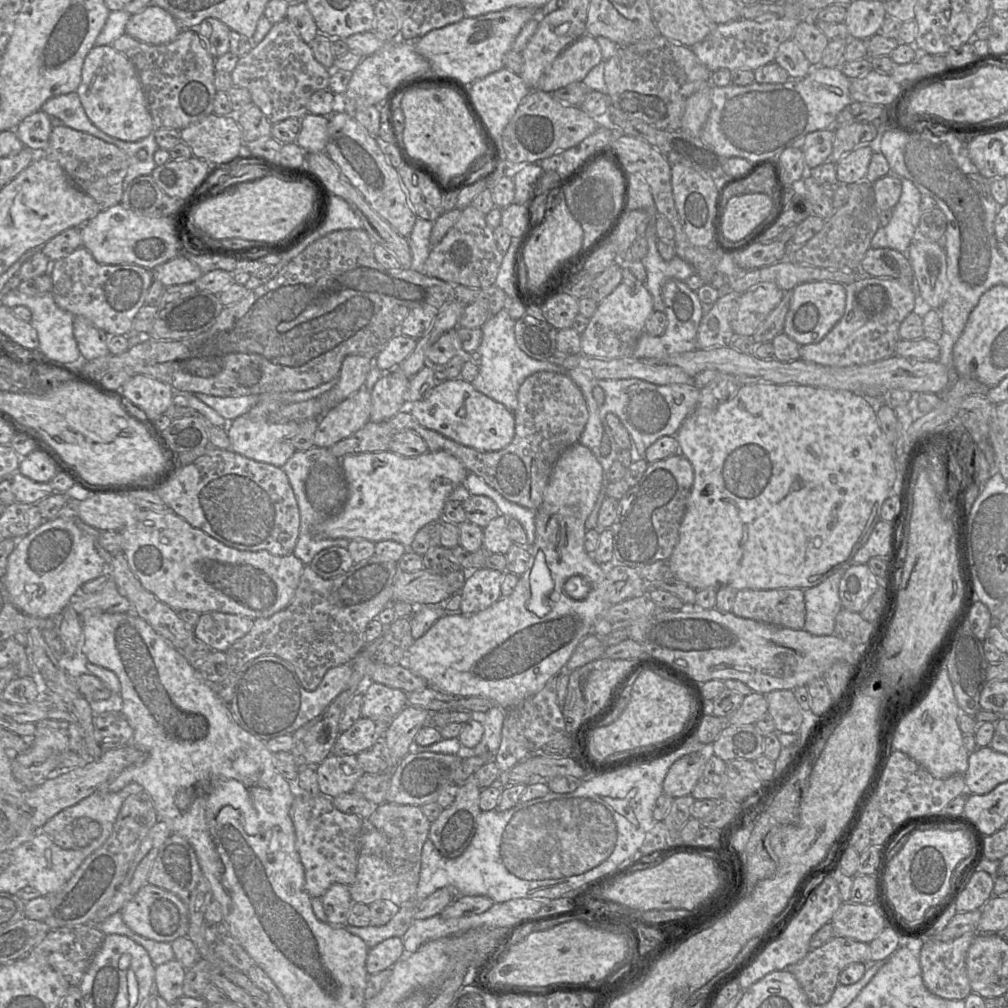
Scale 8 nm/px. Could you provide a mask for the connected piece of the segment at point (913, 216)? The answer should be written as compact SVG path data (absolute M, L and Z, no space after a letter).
M891 174L899 177L902 182L902 191L897 204L892 208L892 217L886 226L881 226L876 231L871 240L871 248L891 248L897 251L907 253L912 241L918 235L918 225L921 218L920 202L921 193L914 183L905 177L897 174Z

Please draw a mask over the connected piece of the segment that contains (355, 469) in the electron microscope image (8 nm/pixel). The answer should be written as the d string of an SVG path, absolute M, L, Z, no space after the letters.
M389 450L347 454L341 463L348 481L348 498L341 509L314 528L316 538L363 538L374 543L393 540L410 550L416 533L425 525L441 518L445 500L452 490L464 484L468 471L452 454L446 451L427 451L415 457L403 457Z

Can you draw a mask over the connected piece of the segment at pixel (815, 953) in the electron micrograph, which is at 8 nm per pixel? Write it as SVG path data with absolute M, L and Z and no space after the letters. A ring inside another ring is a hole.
M835 936L822 946L811 949L803 959L785 970L794 975L810 1004L823 1005L830 1000L839 983L841 971L854 962L864 964L871 962L869 944L848 937Z

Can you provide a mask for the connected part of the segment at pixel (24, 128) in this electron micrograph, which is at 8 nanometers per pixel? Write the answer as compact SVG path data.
M39 110L23 119L14 131L25 147L45 154L52 128L50 116Z

